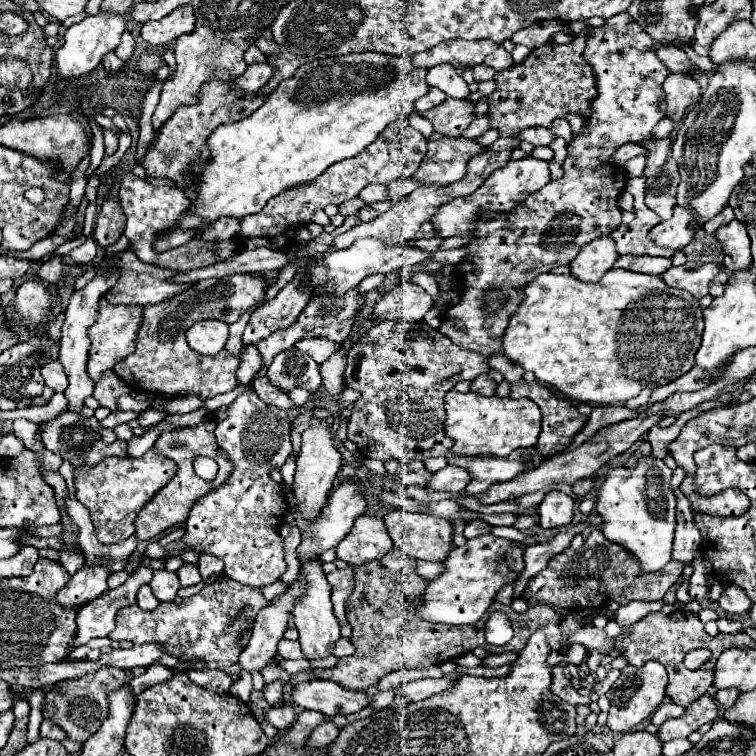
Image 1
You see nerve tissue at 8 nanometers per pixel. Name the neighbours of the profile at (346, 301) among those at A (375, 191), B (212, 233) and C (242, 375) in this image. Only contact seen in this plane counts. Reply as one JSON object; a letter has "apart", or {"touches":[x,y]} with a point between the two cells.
{"A":"apart","B":"apart","C":{"touches":[261,359]}}

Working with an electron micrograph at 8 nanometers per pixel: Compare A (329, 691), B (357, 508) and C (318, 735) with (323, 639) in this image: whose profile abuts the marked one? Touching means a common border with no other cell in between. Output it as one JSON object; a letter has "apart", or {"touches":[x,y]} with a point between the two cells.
{"A":"apart","B":{"touches":[310,558]},"C":"apart"}

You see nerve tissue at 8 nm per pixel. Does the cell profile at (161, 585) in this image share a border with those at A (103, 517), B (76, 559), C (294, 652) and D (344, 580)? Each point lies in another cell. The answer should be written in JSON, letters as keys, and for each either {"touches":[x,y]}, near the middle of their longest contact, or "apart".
{"A":"apart","B":"apart","C":"apart","D":"apart"}

